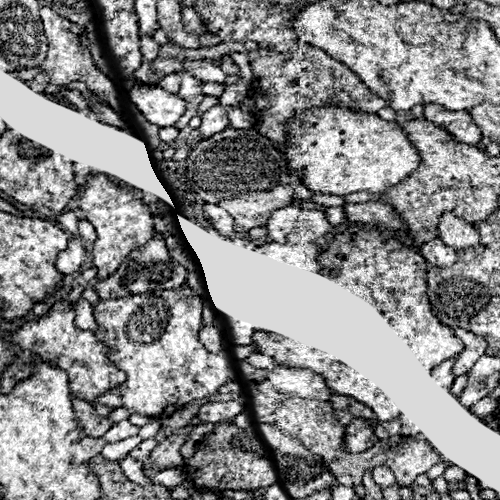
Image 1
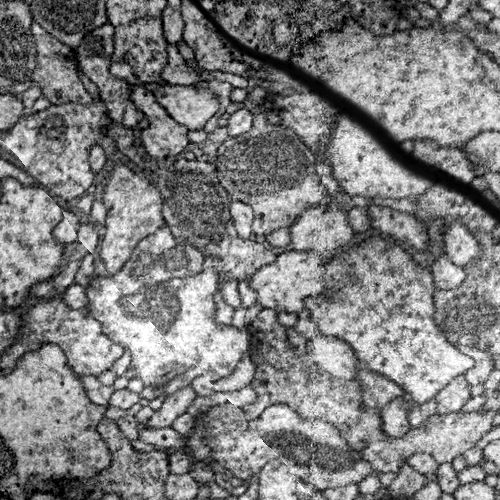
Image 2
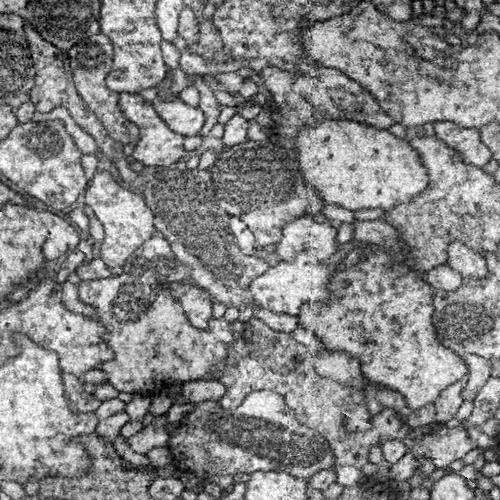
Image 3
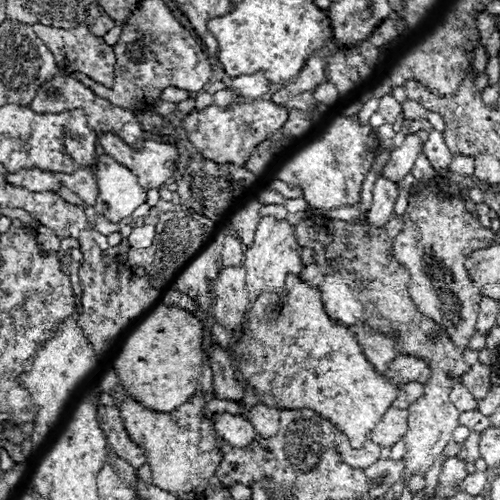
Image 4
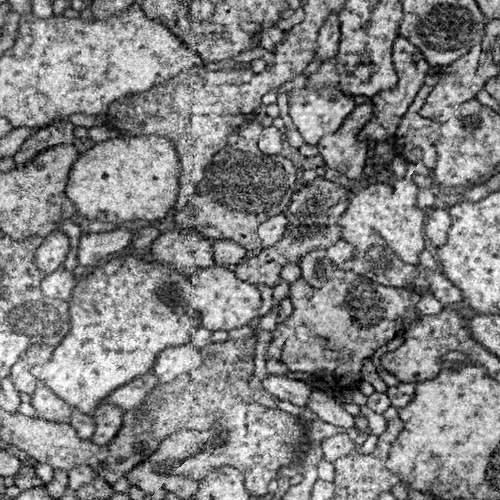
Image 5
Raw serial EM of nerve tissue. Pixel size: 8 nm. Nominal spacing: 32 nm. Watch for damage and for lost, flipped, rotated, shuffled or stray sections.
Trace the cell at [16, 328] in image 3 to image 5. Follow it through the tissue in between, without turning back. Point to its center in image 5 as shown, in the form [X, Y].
[420, 357]

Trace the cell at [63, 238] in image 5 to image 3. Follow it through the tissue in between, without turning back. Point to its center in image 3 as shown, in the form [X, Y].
[469, 264]

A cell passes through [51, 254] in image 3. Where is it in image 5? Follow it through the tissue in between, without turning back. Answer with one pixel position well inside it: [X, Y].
[438, 220]

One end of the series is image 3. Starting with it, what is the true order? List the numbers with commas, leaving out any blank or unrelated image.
3, 1, 2, 4, 5

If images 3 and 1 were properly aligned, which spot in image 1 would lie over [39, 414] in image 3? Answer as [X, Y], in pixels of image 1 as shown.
[43, 440]

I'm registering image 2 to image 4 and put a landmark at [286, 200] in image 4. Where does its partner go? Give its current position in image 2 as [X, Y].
[234, 305]

